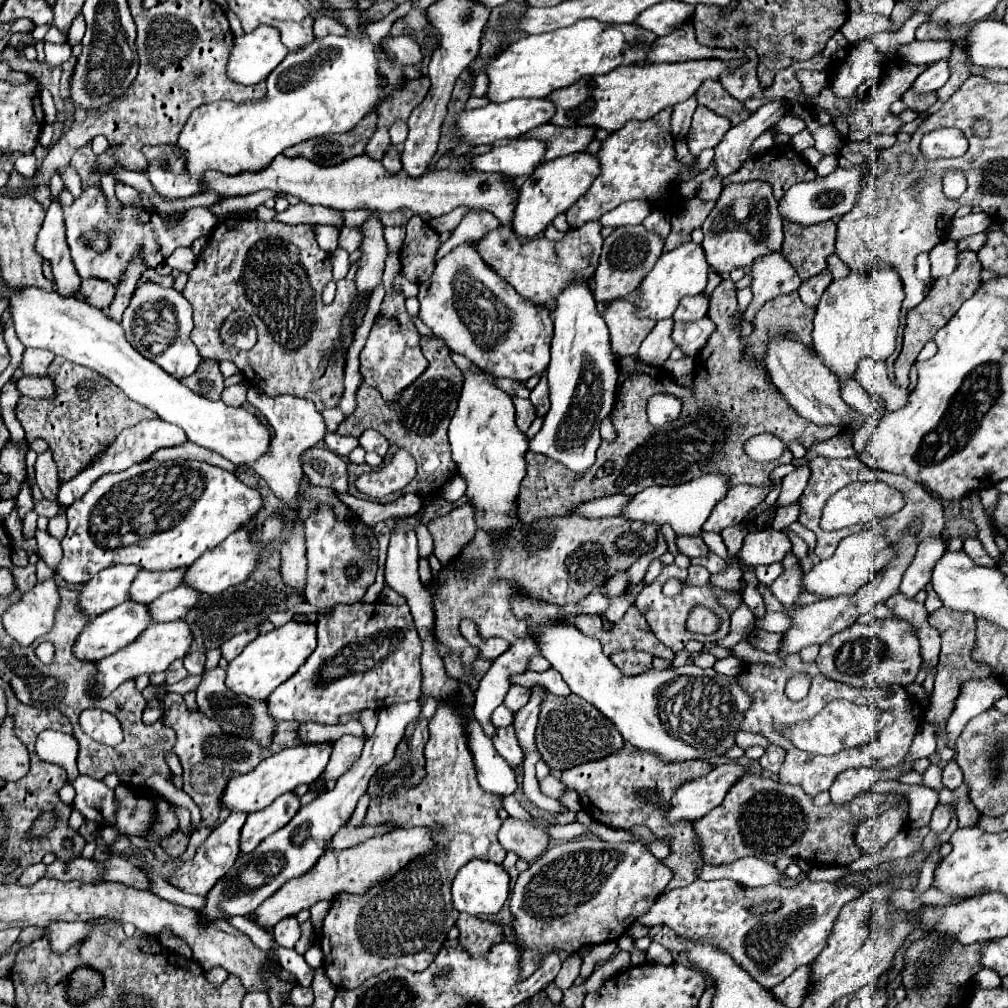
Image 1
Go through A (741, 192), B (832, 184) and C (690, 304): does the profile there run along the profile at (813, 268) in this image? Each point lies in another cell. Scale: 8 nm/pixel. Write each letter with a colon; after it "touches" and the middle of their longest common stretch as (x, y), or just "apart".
A: touches (783, 235)
B: touches (805, 226)
C: apart

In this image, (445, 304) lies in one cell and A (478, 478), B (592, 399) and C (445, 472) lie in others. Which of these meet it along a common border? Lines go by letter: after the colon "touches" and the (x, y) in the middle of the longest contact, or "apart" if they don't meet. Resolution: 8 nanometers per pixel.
A: touches (486, 370)
B: touches (551, 340)
C: touches (443, 341)

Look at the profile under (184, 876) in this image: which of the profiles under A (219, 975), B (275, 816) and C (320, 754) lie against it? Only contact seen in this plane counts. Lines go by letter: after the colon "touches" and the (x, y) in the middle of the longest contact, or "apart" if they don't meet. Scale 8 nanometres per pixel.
A: apart
B: touches (240, 835)
C: touches (240, 811)

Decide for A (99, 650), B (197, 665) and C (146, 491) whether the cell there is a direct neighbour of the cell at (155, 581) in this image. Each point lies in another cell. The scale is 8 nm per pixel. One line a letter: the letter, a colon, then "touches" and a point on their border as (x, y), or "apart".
A: touches (138, 601)
B: apart
C: touches (163, 570)

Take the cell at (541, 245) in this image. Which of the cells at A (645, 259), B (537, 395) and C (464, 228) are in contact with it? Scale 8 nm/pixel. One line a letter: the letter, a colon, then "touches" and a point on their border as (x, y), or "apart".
A: touches (598, 261)
B: apart
C: touches (488, 233)

